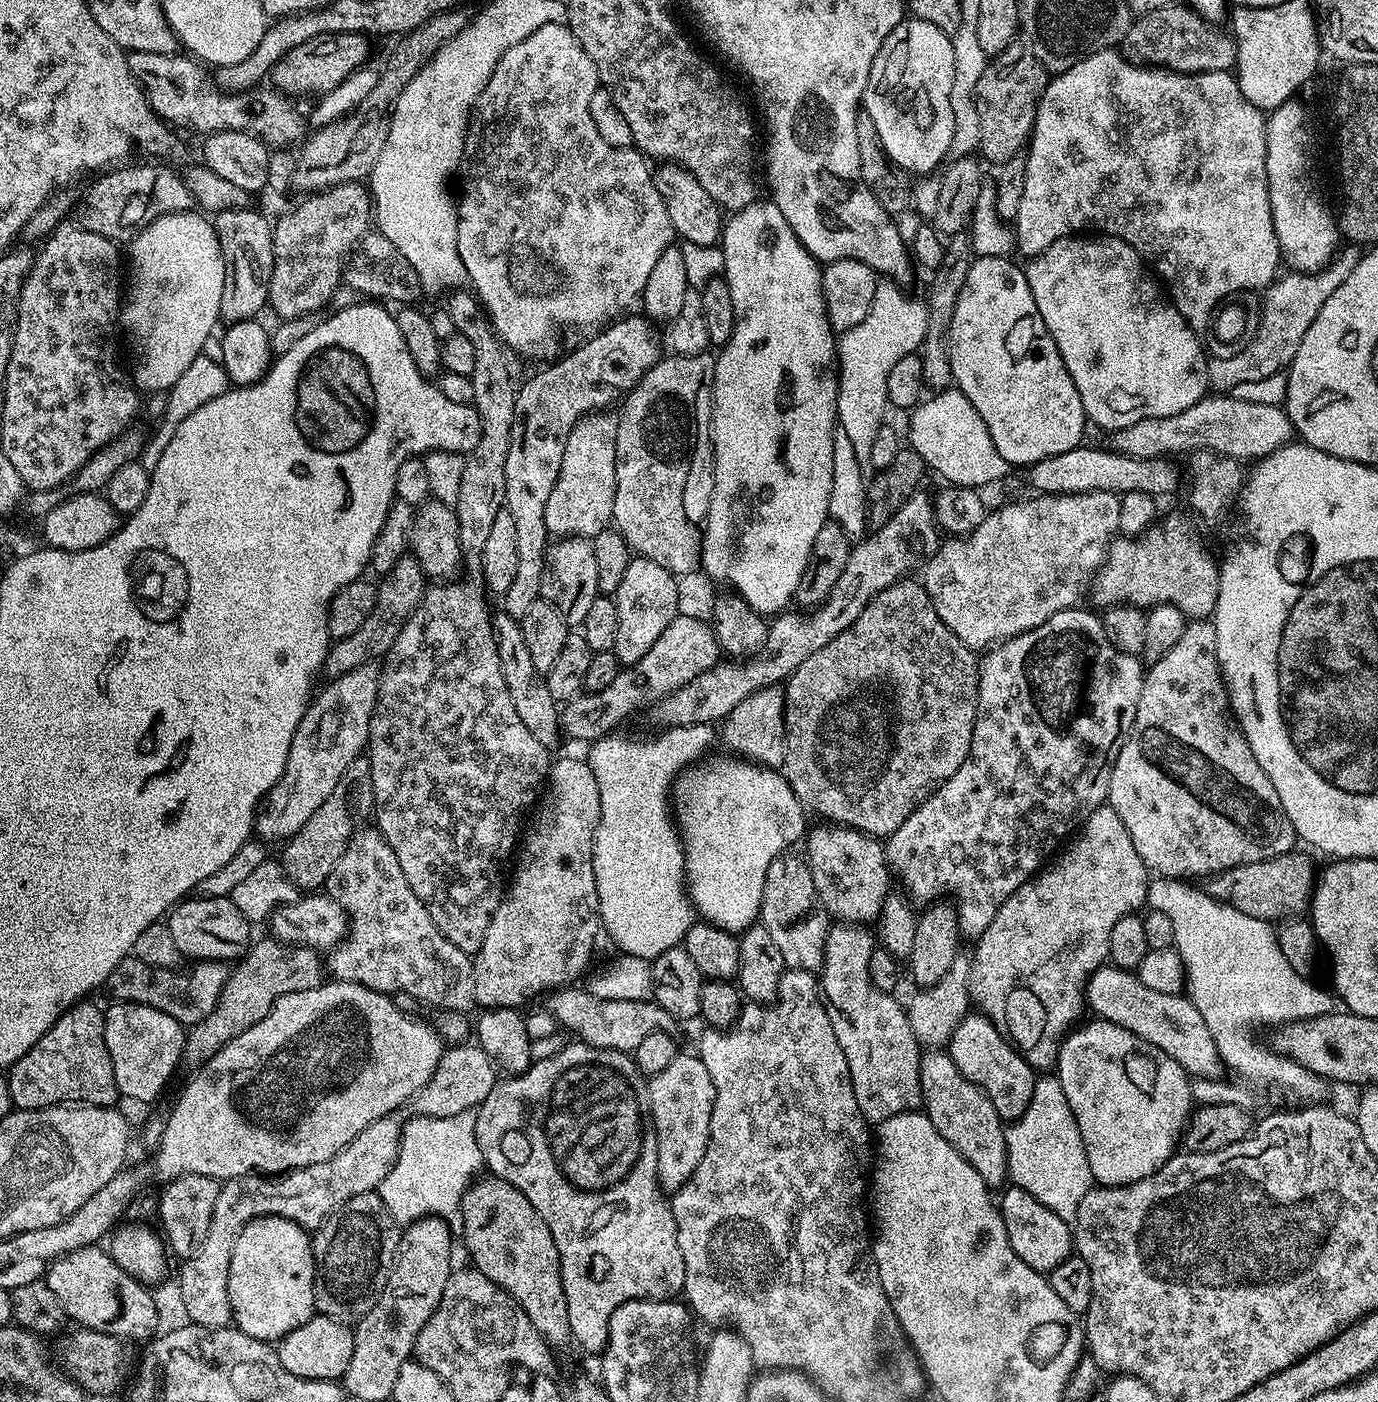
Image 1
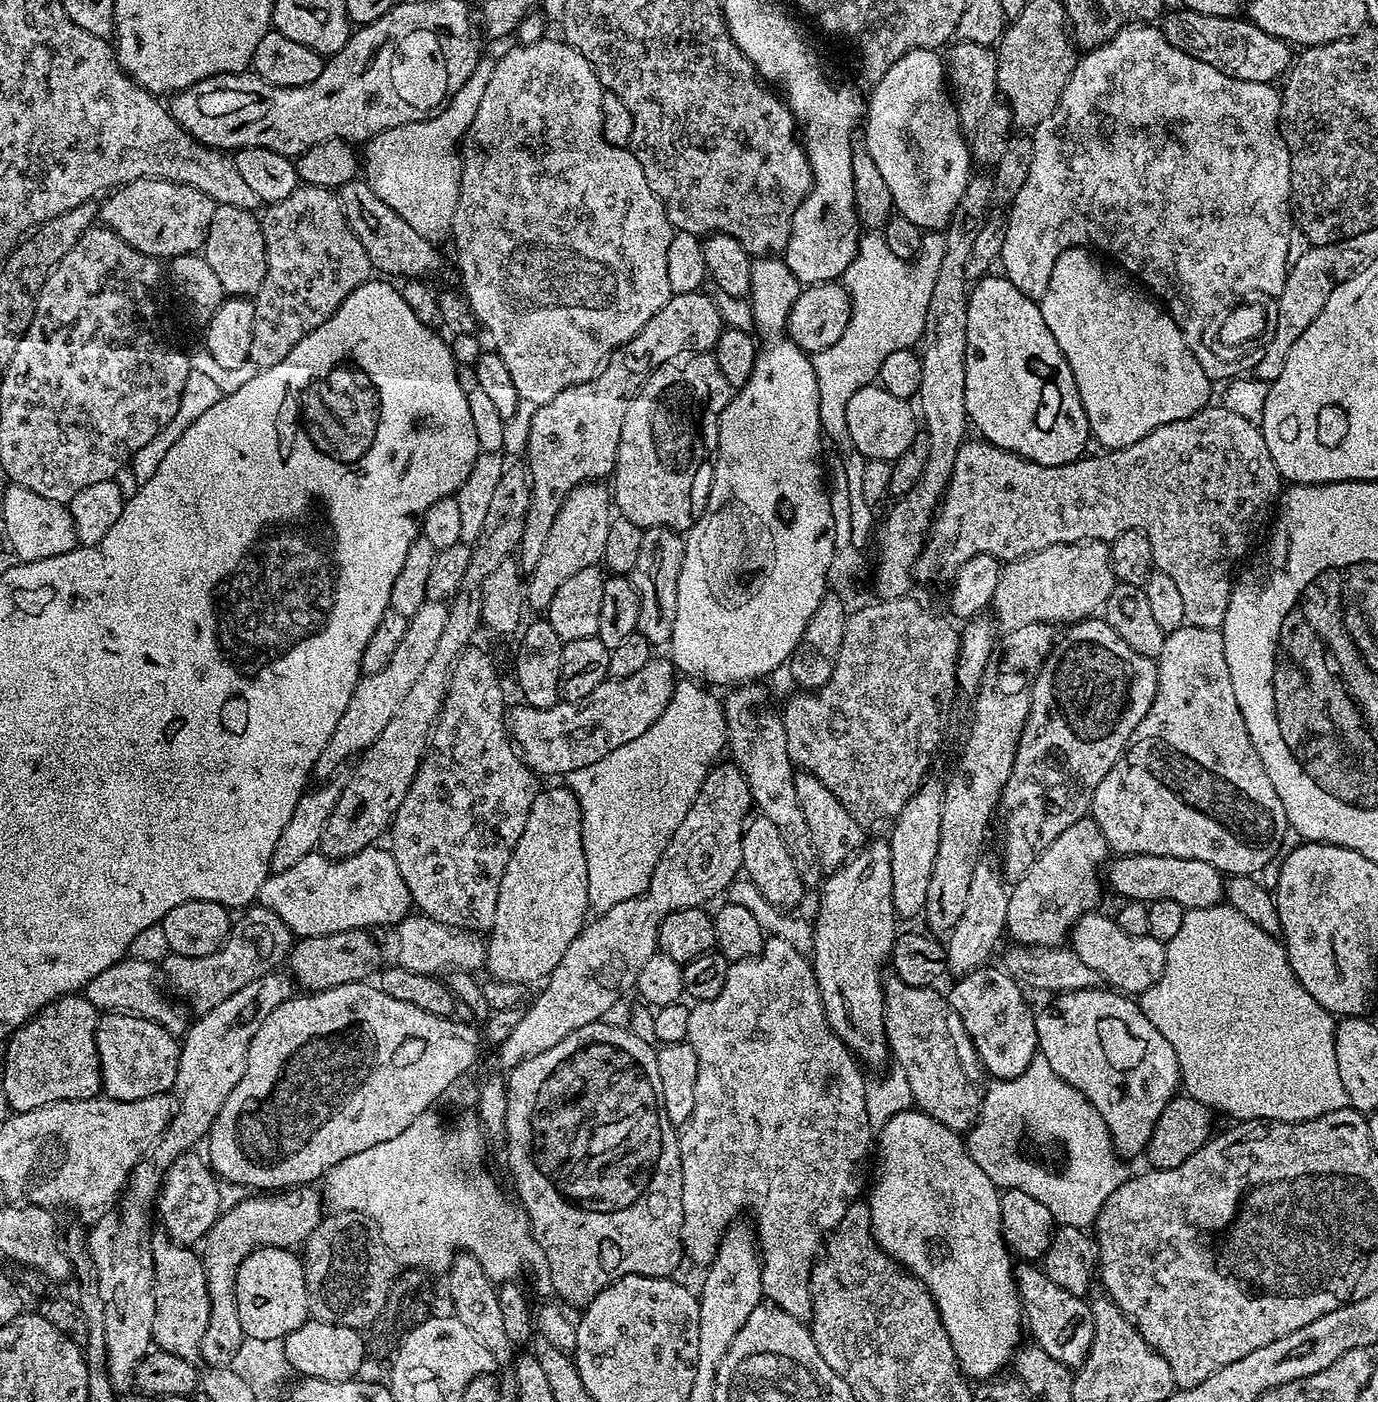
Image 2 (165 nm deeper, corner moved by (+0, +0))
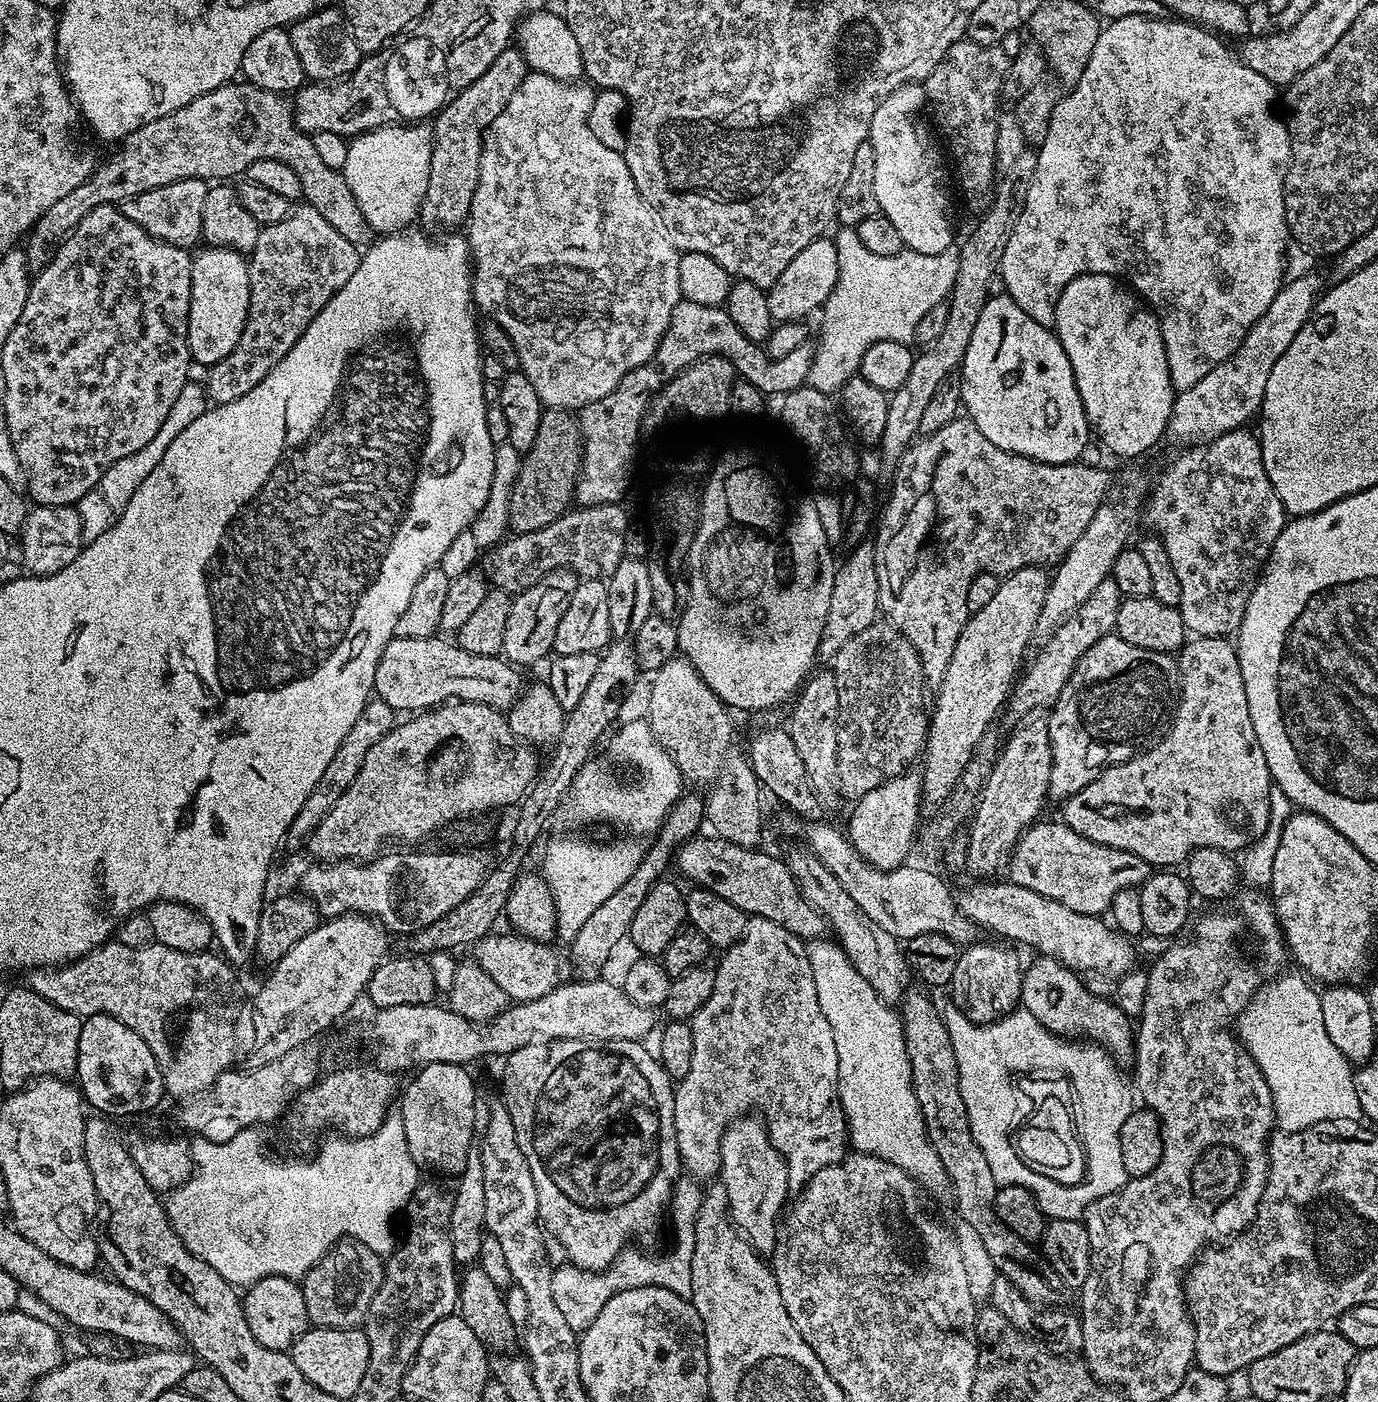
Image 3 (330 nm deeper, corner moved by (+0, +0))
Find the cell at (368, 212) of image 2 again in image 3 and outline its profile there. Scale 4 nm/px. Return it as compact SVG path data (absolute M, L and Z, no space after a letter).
M229 82L194 98L194 102L186 102L178 110L166 114L162 118L154 118L154 122L146 122L119 141L116 153L109 160L101 159L96 168L86 178L82 186L70 190L66 198L58 198L50 210L46 210L36 219L27 233L28 245L22 248L24 257L28 259L29 269L39 270L48 265L53 252L60 247L60 243L67 238L69 232L75 228L76 223L90 210L97 206L107 204L123 205L125 200L134 198L138 194L146 194L146 190L154 190L158 186L166 186L170 182L179 180L203 180L205 182L228 182L231 176L240 178L245 175L250 162L258 162L262 158L274 158L274 162L286 162L294 174L298 174L298 182L302 182L302 197L346 242L357 246L367 246L372 243L374 233L372 227L366 222L362 210L358 210L354 194L350 194L350 186L346 186L343 171L326 166L322 158L314 150L311 135L301 132L295 125L296 113L294 104L287 95L270 90L262 90L258 86L247 82Z

